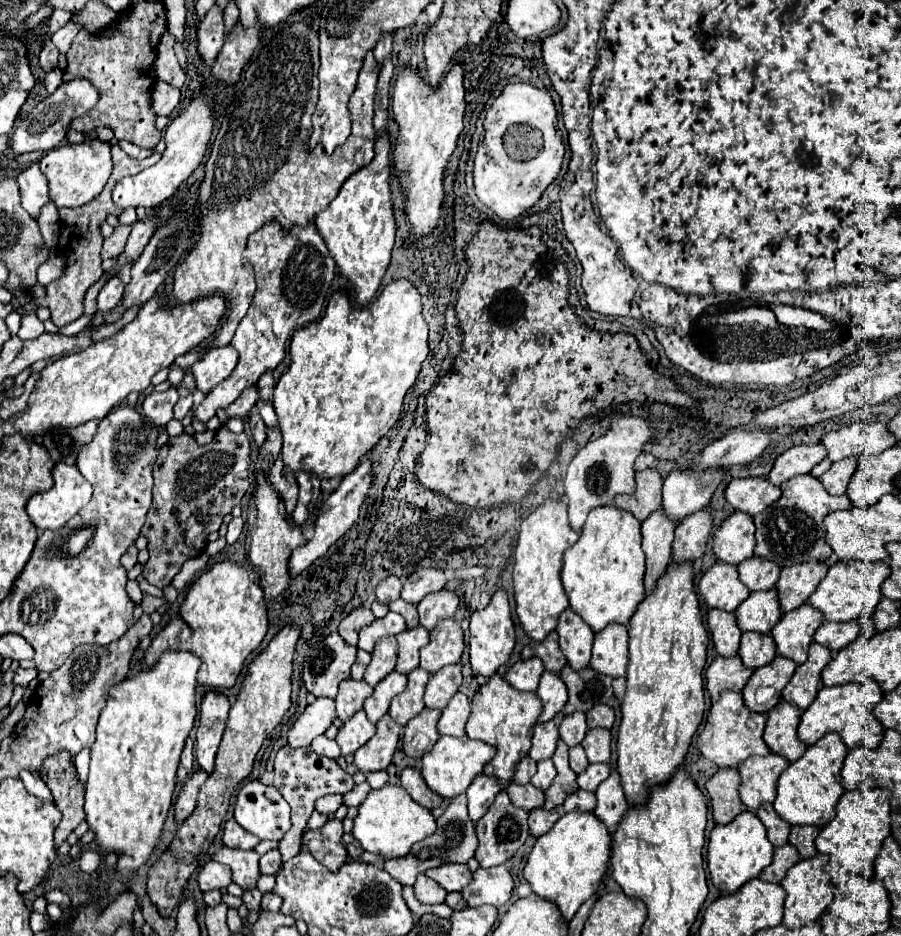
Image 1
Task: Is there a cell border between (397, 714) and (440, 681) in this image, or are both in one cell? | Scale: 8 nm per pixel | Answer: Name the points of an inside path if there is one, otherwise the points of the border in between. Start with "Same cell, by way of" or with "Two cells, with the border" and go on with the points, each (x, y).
Two cells, with the border (426, 707), (424, 703), (424, 693), (427, 684), (429, 683), (430, 675)

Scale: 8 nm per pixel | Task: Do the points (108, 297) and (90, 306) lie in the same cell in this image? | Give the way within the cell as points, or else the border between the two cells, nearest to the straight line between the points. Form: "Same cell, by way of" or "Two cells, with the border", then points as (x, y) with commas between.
Two cells, with the border (98, 311), (97, 298), (99, 292), (101, 291), (101, 288), (103, 288), (103, 286), (107, 284), (109, 276)

